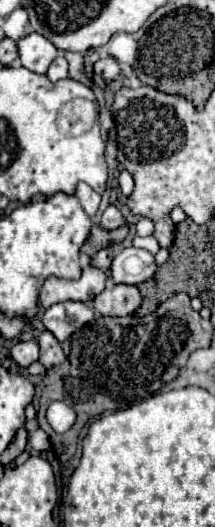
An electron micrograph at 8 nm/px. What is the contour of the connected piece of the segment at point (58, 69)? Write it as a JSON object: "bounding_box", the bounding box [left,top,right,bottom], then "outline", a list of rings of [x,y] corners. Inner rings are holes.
{"bounding_box":[46,56,68,80],"outline":[[[58,56],[58,58],[52,62],[52,66],[48,68],[46,76],[48,76],[50,80],[68,78],[68,62],[66,62],[66,58],[64,58],[64,56]]]}

